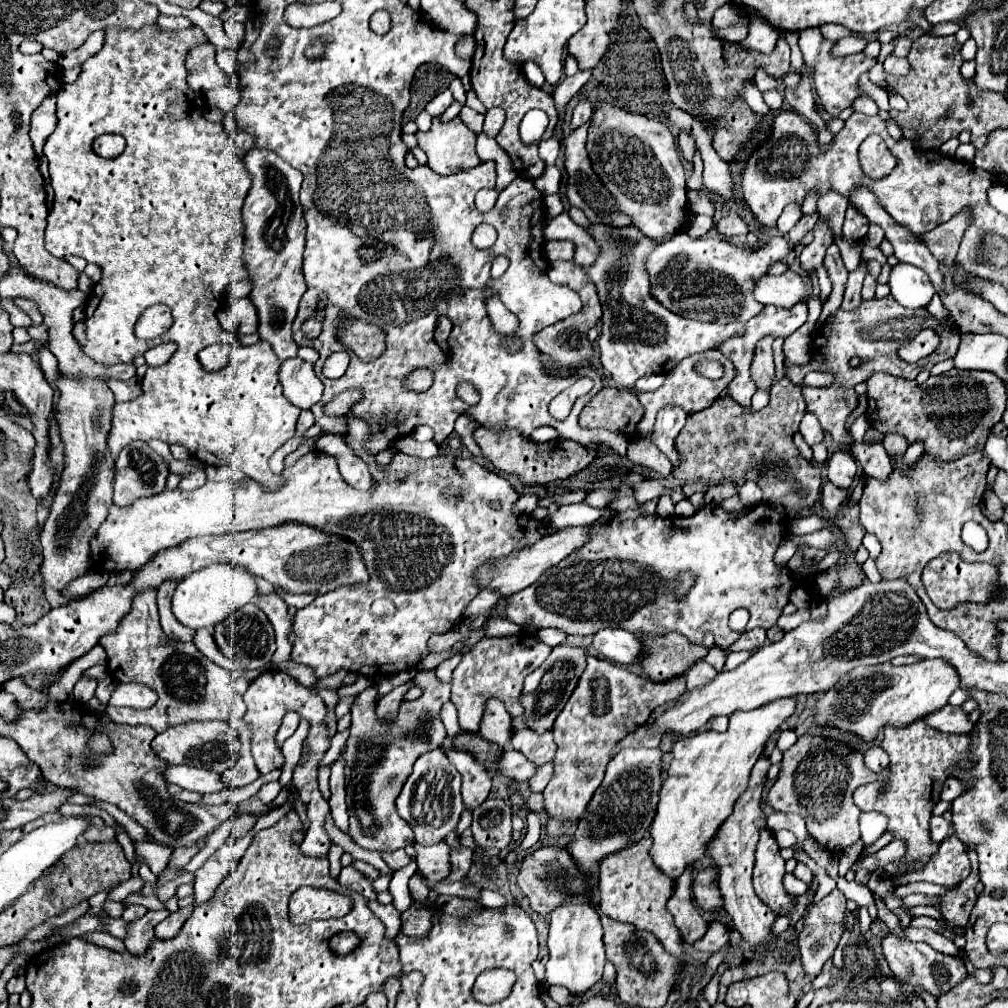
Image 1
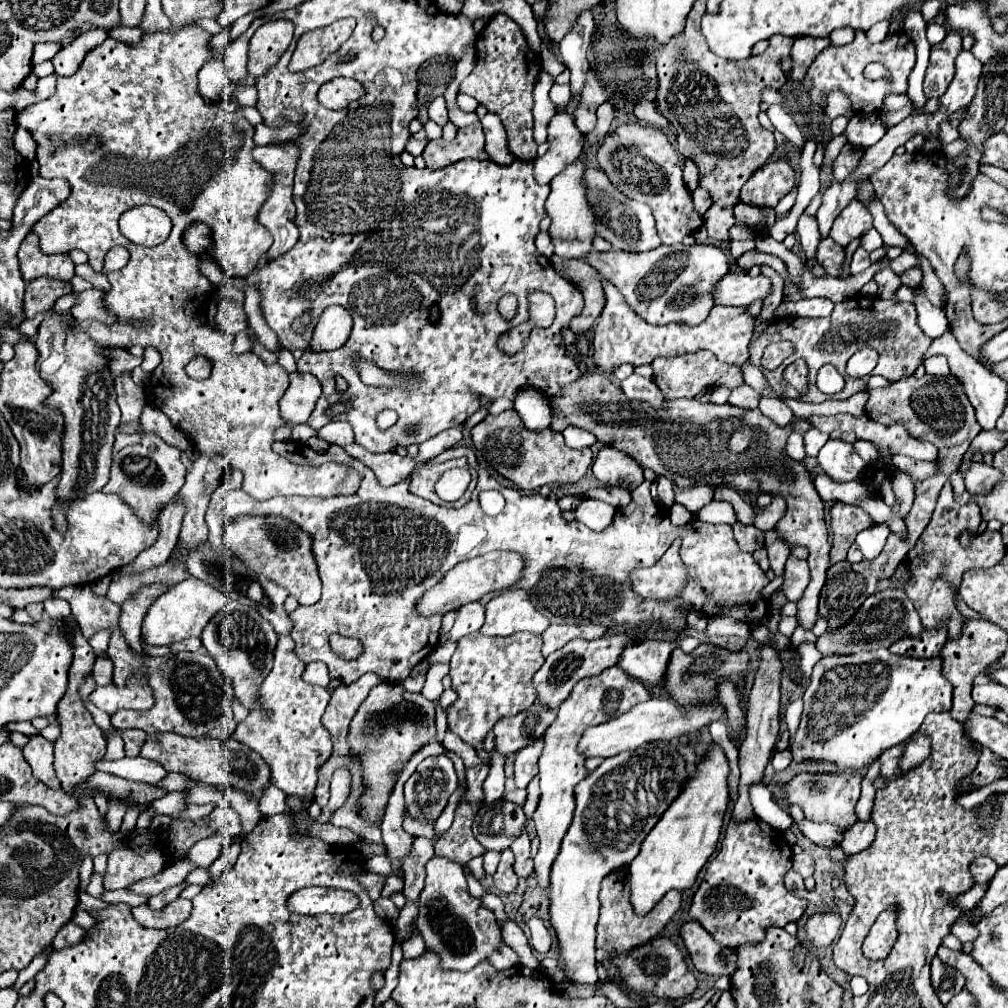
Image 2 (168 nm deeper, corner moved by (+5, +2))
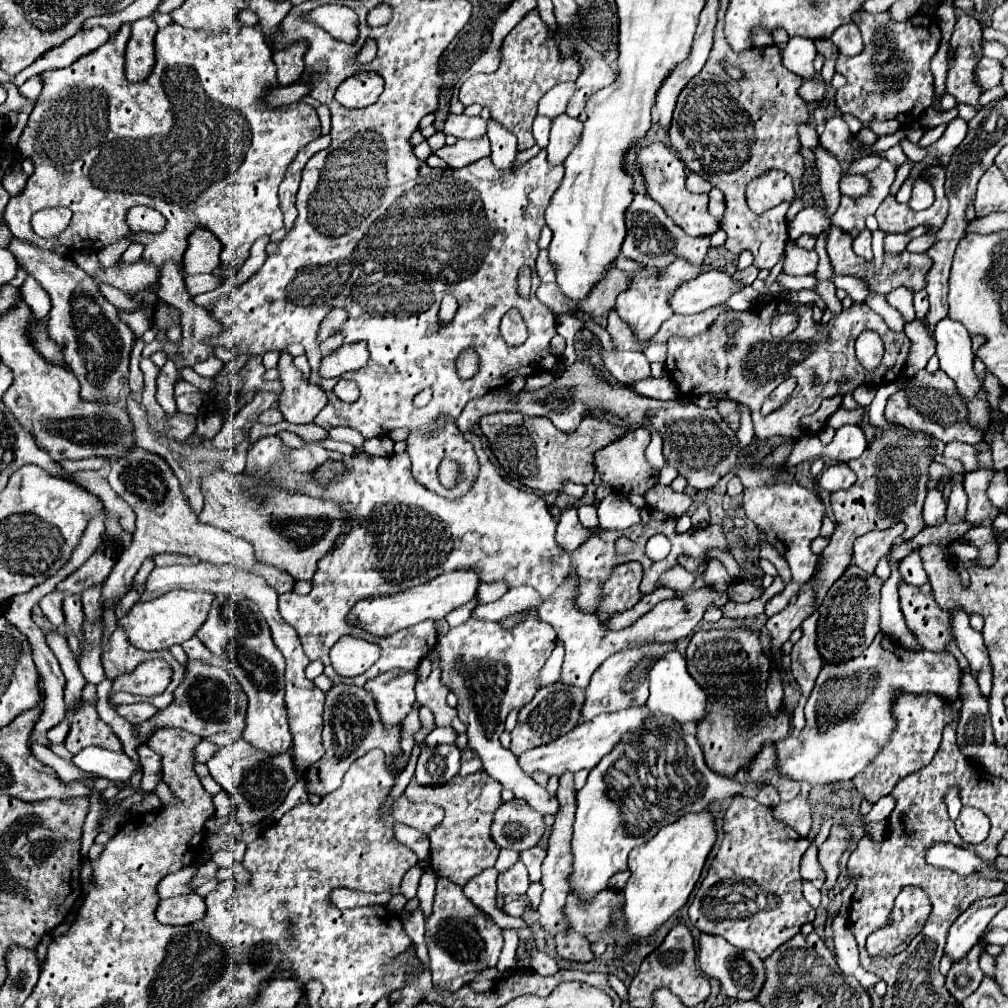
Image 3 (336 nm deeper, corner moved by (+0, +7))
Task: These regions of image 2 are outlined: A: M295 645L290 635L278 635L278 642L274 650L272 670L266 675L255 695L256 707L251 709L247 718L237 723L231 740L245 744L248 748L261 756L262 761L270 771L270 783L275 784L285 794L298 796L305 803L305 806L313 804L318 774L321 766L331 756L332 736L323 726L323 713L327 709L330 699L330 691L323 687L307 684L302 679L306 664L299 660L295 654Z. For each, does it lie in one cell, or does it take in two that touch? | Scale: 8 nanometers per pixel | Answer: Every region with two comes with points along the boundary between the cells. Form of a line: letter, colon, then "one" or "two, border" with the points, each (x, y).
A: one

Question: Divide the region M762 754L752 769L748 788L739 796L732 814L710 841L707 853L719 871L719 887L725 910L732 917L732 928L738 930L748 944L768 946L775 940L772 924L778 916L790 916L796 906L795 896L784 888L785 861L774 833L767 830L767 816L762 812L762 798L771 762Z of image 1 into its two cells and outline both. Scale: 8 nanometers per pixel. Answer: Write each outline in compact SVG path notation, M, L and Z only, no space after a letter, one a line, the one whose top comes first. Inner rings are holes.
M762 751L757 764L752 769L748 788L739 796L732 814L720 826L718 833L707 848L707 853L714 859L716 869L719 871L719 887L724 899L725 910L732 917L732 928L738 930L742 935L741 938L755 947L768 946L775 940L772 924L776 916L766 904L762 903L753 888L755 851L761 830L767 829L767 816L762 812L762 795L766 784L766 773L771 766L768 758Z
M771 830L760 832L753 866L753 888L776 917L790 916L797 902L795 896L784 888L785 861L774 836Z

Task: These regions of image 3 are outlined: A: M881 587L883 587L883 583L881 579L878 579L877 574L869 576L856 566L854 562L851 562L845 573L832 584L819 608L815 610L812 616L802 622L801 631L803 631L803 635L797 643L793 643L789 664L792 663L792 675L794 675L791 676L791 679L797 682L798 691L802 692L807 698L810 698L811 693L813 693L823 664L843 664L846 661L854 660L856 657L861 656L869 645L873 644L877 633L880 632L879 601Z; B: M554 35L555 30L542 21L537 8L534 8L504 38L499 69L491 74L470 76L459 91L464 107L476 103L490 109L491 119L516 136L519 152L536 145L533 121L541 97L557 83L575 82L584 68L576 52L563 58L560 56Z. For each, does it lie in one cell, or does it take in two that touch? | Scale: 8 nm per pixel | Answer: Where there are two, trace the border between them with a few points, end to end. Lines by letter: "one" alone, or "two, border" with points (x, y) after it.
A: two, border (817, 609), (814, 643), (818, 656), (823, 663)
B: one

